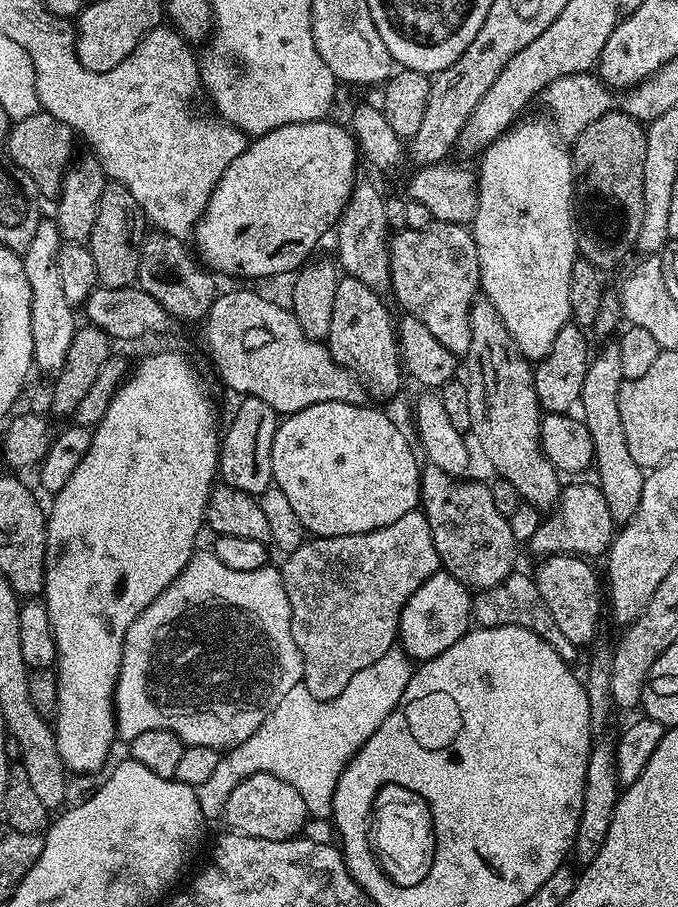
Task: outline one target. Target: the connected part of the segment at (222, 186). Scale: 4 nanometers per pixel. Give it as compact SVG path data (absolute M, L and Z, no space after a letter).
M325 118L315 120L309 124L278 126L274 130L267 132L265 136L255 137L244 152L238 154L238 158L234 158L234 162L230 162L230 166L226 166L222 178L216 183L216 189L212 191L204 215L200 217L194 229L194 241L196 240L197 248L195 248L195 251L205 268L219 274L221 277L223 277L222 275L245 276L248 280L260 280L263 276L280 276L283 272L295 273L316 252L314 251L316 243L327 232L329 235L330 229L339 221L340 215L344 213L344 207L348 204L348 199L352 197L352 190L358 183L358 175L356 176L356 156L358 160L356 137L352 135L345 125L343 128L342 125L331 124L330 121L331 119Z

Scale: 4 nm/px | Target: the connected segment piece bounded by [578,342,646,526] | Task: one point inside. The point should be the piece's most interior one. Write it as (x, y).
(621, 480)

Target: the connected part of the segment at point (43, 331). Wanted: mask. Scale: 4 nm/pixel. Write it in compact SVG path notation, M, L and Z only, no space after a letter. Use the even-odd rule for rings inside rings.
M41 218L34 230L30 246L22 254L26 282L30 282L30 334L34 338L32 359L37 369L55 374L66 362L66 350L70 350L70 338L74 338L78 321L74 306L66 302L62 281L58 275L58 250L62 241L55 219Z

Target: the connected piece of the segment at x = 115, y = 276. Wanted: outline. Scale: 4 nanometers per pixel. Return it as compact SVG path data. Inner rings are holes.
M105 183L104 193L98 202L98 218L86 247L94 254L98 270L98 284L102 288L127 288L137 283L140 274L140 249L144 246L146 221L144 211L134 202L134 194L122 184Z

